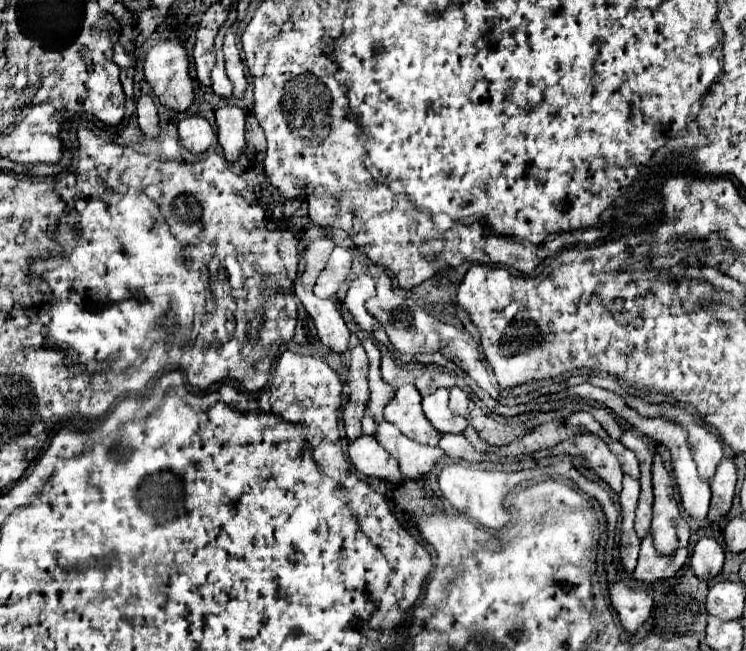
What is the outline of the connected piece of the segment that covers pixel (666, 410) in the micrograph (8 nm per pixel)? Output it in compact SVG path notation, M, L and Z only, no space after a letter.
M627 392L623 396L643 416L663 414L663 416L673 418L679 424L683 424L685 430L687 430L687 434L689 434L689 448L693 452L693 460L697 464L697 470L699 470L701 478L709 480L715 474L715 468L717 468L717 464L723 458L721 442L719 442L719 438L711 430L707 430L705 426L701 426L683 406L679 406L679 404L667 404L667 402L665 404L645 404L645 400L629 396Z

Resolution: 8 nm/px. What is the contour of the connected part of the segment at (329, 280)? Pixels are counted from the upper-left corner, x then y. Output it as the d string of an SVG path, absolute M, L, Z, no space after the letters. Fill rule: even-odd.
M335 246L327 266L323 268L323 272L317 278L315 294L321 298L335 296L335 292L341 288L343 280L347 278L349 270L351 270L351 252L347 248Z

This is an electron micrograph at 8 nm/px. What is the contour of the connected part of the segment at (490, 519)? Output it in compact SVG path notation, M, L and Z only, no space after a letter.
M447 462L439 472L439 490L461 514L467 514L485 528L503 528L509 522L509 514L503 508L505 494L519 482L527 480L527 472L505 472L505 470L481 470L463 462Z

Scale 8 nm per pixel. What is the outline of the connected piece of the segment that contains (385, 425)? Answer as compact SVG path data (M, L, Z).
M377 420L377 442L381 442L381 446L399 460L399 468L405 478L427 474L443 458L443 450L439 446L417 444L387 420Z

